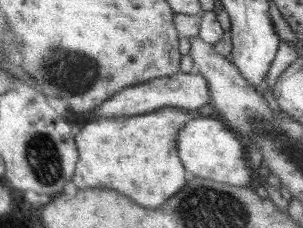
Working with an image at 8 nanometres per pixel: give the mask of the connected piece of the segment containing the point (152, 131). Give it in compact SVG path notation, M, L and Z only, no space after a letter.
M209 103L196 112L164 107L151 113L117 119L93 119L79 122L77 146L79 159L73 183L78 190L111 189L129 196L143 207L155 209L186 186L190 174L178 154L178 133L187 122L203 115L215 116Z

